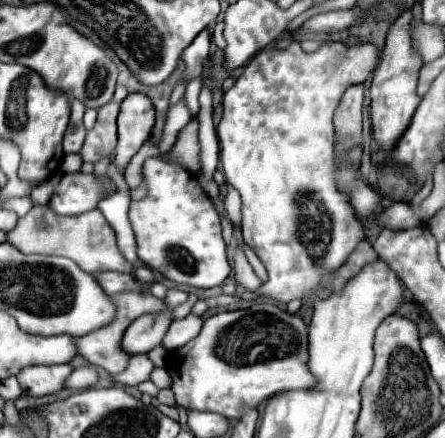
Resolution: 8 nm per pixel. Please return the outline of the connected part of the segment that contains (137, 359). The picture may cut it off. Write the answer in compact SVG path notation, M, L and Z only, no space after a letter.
M136 354L136 356L130 358L128 368L124 372L116 374L114 380L120 382L120 384L126 384L126 386L136 386L144 380L150 380L152 370L154 370L154 364L148 358L148 354Z

